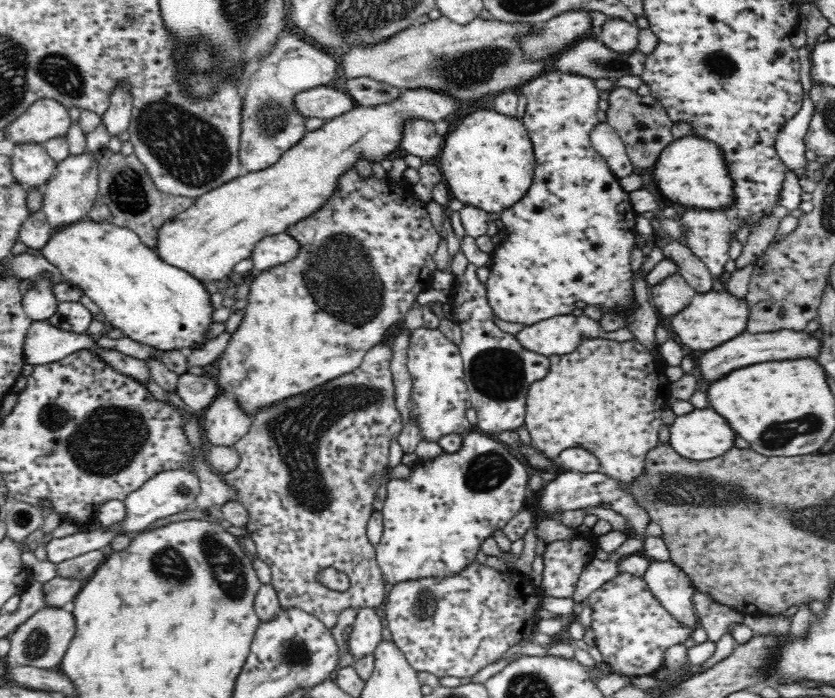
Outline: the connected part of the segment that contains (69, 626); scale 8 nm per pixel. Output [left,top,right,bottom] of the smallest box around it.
[5,606,75,670]

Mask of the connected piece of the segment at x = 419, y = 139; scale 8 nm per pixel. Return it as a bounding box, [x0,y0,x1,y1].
[401,118,444,162]

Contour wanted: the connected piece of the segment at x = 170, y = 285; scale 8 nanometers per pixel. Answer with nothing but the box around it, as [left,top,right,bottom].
[41,218,214,353]

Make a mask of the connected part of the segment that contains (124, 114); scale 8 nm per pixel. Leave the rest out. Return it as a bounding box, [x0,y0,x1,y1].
[101,81,133,136]

